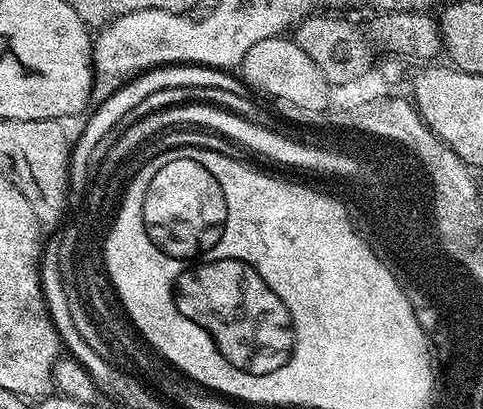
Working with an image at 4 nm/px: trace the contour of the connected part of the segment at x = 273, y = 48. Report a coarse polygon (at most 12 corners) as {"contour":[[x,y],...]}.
{"contour":[[291,36],[246,51],[257,94],[312,109],[330,92],[318,63]]}

